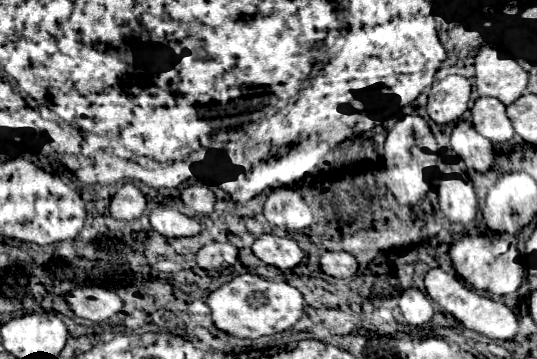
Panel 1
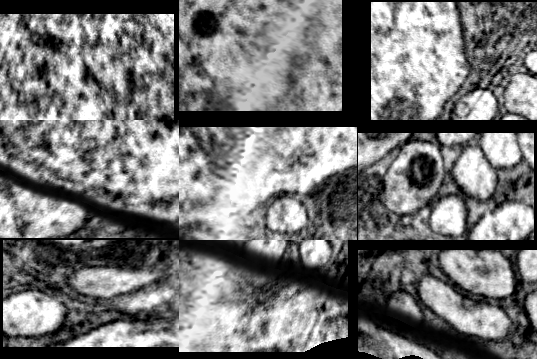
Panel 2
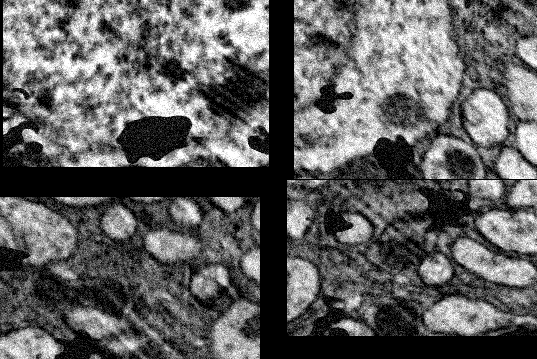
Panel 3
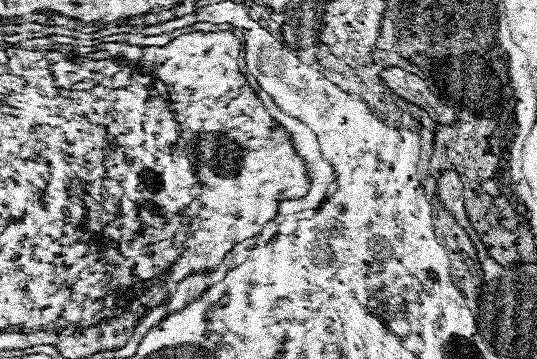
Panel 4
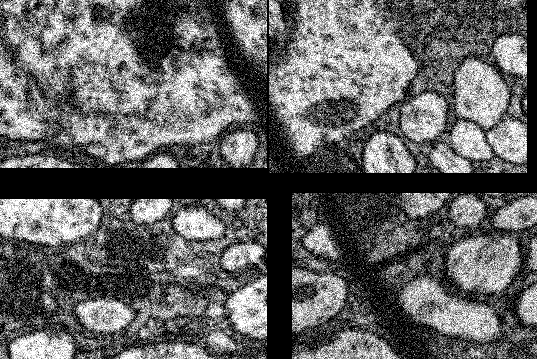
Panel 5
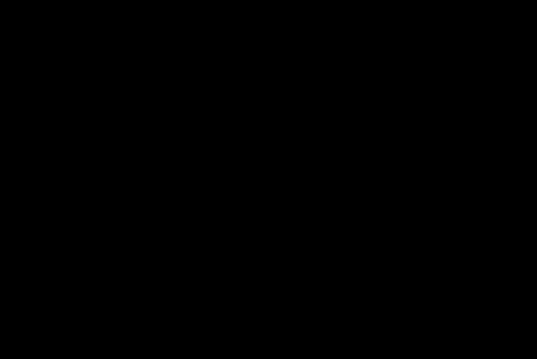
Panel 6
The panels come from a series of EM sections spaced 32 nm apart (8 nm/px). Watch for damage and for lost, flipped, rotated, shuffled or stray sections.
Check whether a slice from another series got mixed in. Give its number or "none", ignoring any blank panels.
4

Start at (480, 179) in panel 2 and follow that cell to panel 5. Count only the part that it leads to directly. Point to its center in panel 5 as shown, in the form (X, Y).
(458, 168)

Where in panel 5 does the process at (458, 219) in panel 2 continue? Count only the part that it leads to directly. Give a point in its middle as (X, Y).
(468, 211)

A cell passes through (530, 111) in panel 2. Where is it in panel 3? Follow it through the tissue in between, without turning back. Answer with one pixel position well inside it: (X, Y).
(533, 99)

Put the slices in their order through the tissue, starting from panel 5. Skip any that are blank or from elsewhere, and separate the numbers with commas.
5, 1, 3, 2

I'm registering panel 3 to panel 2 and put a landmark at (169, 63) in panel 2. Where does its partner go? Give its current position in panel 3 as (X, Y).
(185, 15)

